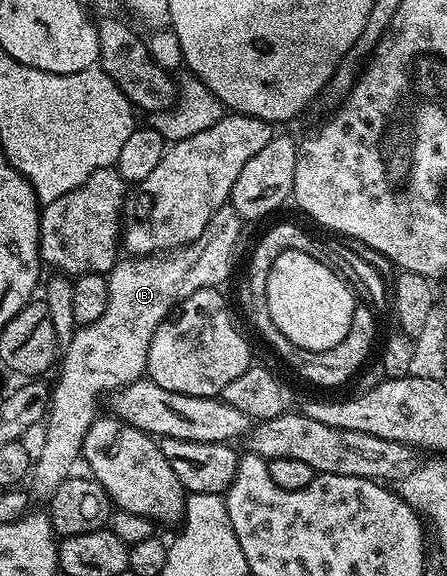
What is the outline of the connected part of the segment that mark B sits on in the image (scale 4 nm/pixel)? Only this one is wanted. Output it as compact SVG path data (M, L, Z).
M227 206L212 214L208 226L204 226L204 234L200 234L200 238L196 238L193 244L175 248L169 254L122 258L114 265L108 274L108 310L104 310L104 314L100 314L96 322L81 325L75 331L72 342L61 353L60 367L57 369L58 381L53 381L50 406L44 417L46 437L42 440L42 449L36 452L36 459L28 477L28 488L35 501L49 501L56 486L60 486L60 482L64 482L75 471L74 463L79 463L82 454L82 440L88 434L90 424L96 419L94 407L97 406L98 399L143 379L152 334L156 334L166 317L171 315L182 301L196 294L196 290L222 286L229 278L230 267L234 264L234 247L238 244L242 227L242 217L236 214L234 208Z

